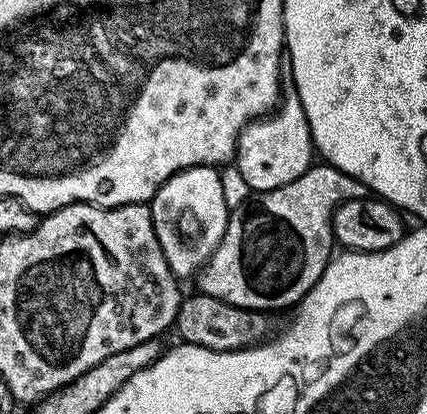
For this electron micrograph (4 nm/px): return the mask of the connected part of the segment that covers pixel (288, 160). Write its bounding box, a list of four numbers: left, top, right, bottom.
[235,84,314,192]

